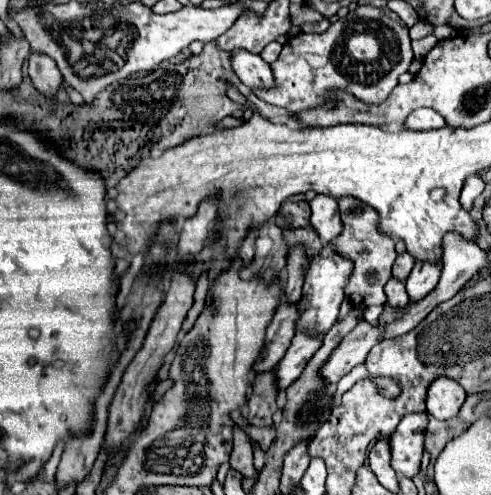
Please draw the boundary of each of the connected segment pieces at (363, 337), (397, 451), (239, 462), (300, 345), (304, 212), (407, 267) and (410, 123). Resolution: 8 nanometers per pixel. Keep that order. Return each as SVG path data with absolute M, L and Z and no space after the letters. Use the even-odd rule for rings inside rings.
M385 304L385 310L383 310L383 314L381 314L381 320L379 320L379 326L369 326L365 320L363 322L359 322L343 340L341 340L341 344L335 348L335 352L331 352L331 356L327 358L327 364L323 364L323 368L319 370L321 372L321 376L323 376L323 382L325 384L335 384L335 382L339 382L339 378L341 376L345 376L351 368L355 368L357 364L363 364L363 360L365 360L365 356L367 356L367 352L377 344L377 342L381 342L381 334L383 334L383 326L387 324L387 322L393 322L393 320L397 320L403 312L405 312L407 308L403 308L403 310L393 310L393 308L389 308L387 304Z
M427 412L407 414L397 424L395 432L389 436L391 466L395 472L399 472L407 478L415 478L421 470L427 418L429 418Z
M239 426L233 428L233 452L231 452L229 464L231 464L233 470L241 472L243 476L253 476L255 474L253 458L251 458L251 444L249 444L245 432Z
M305 332L295 334L291 346L287 348L285 356L279 360L275 368L275 382L279 392L287 390L295 382L295 378L301 376L303 368L307 366L307 360L311 360L311 356L319 350L319 346L321 346L321 338L307 336Z
M287 200L277 214L277 222L285 228L305 228L309 224L309 204L307 202L291 202Z
M403 252L401 256L397 256L397 260L395 260L395 264L393 264L393 276L397 278L397 280L407 280L407 274L411 272L411 268L413 268L413 264L415 264L415 260L407 254L407 252Z
M419 108L411 112L411 116L407 116L407 120L403 122L403 128L407 130L435 130L443 126L445 120L433 108Z

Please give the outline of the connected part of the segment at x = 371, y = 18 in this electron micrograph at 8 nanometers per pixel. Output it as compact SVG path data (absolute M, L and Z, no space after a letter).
M357 6L345 18L331 24L323 34L291 36L277 62L271 64L275 88L253 89L253 92L263 101L291 112L325 104L329 90L345 90L367 104L381 104L401 76L395 72L395 62L399 62L399 72L407 72L413 62L409 28L405 22L389 8Z

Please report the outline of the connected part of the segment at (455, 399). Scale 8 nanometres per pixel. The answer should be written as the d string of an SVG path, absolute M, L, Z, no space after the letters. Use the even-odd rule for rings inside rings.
M437 378L427 392L427 412L437 420L449 420L457 416L467 394L455 380Z

